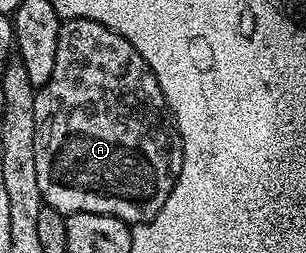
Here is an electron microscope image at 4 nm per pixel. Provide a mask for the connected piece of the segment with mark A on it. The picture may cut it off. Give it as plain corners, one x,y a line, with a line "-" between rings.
72,19
62,21
60,35
56,43
56,67
52,67
52,79
44,83
34,94
34,126
36,127
36,183
40,183
40,195
43,202
52,206
63,215
71,213
99,213
112,215
116,219
129,223
131,226
151,221
158,214
160,207
168,199
176,179
180,175
180,167
184,163
184,139
179,134
177,124
166,106
166,97
160,91
160,83
156,75
148,67
148,63
116,31
96,23
92,19

